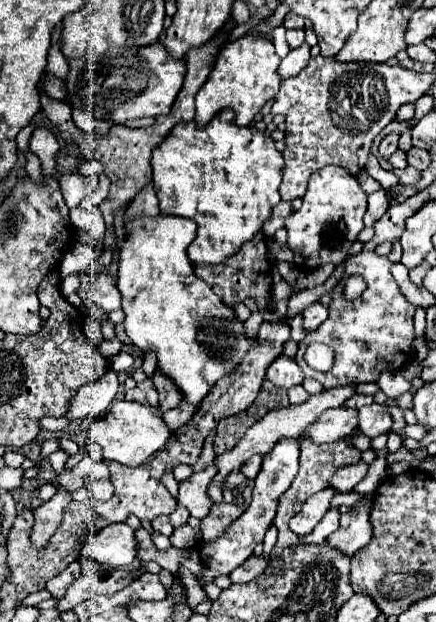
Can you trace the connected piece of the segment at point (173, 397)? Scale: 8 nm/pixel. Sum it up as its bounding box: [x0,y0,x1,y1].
[152,371,182,413]

